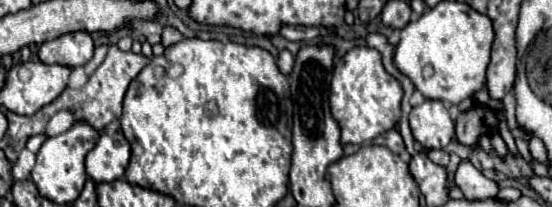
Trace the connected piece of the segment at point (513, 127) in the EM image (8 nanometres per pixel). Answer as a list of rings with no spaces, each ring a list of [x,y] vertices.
[[[509,92],[502,100],[505,108],[506,119],[508,123],[508,127],[514,136],[514,138],[522,138],[524,141],[528,142],[530,139],[530,134],[524,132],[518,127],[515,117],[515,109],[516,109],[516,99],[514,97],[513,92]]]

